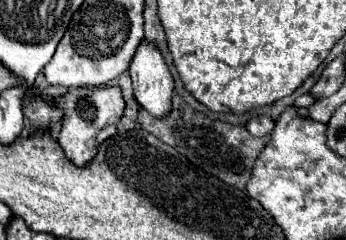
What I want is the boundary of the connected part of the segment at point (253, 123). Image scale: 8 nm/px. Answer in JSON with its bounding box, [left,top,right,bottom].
[246,116,276,138]

